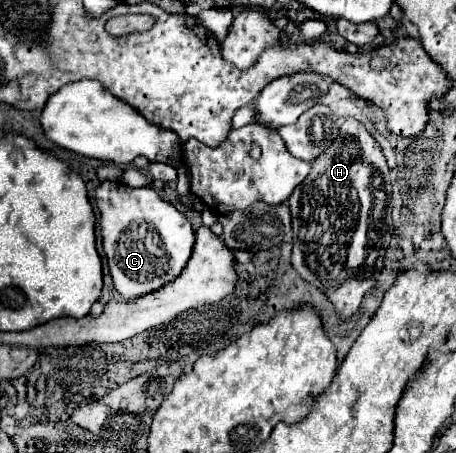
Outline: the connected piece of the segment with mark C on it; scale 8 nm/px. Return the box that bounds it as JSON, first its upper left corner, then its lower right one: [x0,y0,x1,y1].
[95,181,195,299]

